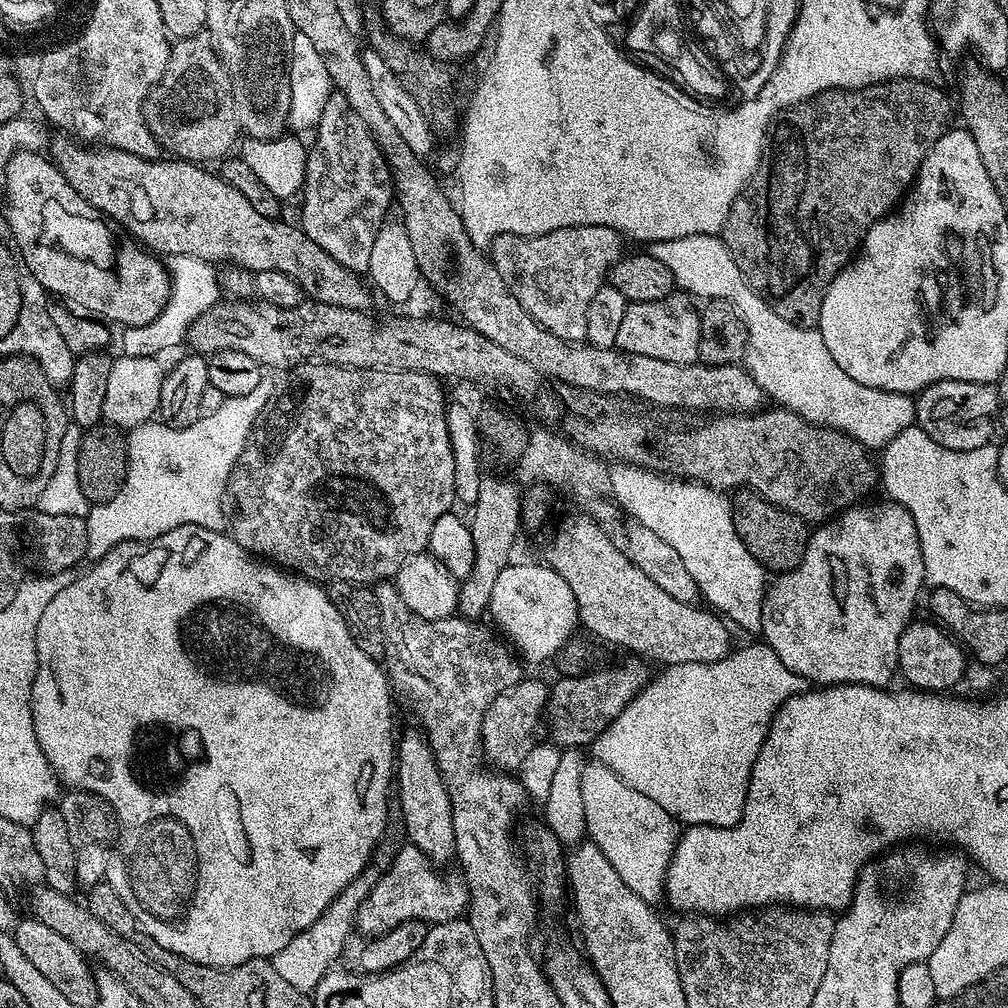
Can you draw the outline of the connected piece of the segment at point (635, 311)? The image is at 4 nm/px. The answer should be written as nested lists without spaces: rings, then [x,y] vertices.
[[[671,294],[660,301],[629,303],[622,314],[616,347],[630,354],[646,354],[646,358],[662,358],[662,362],[695,364],[700,359],[700,312],[684,294]]]

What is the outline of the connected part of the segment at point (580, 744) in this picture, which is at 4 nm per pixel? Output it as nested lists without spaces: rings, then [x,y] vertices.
[[[604,668],[601,672],[588,670],[582,676],[565,676],[557,681],[556,685],[553,683],[549,687],[548,705],[544,707],[543,719],[546,721],[546,728],[548,724],[547,739],[561,749],[583,749],[585,746],[591,746],[604,733],[606,726],[610,726],[610,722],[614,722],[614,718],[618,718],[618,714],[626,710],[626,706],[644,687],[646,675],[644,676],[640,668]]]

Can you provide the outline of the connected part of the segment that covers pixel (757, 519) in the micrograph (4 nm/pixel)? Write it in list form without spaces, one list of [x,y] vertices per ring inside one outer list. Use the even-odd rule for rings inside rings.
[[[740,490],[735,496],[736,500],[731,501],[732,529],[738,534],[740,544],[746,546],[750,554],[754,554],[757,565],[772,574],[789,572],[798,567],[806,554],[810,535],[809,521],[793,512],[785,512],[757,492]]]

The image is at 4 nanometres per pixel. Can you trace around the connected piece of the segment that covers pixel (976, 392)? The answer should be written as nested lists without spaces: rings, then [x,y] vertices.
[[[943,380],[919,393],[916,403],[917,423],[928,436],[947,449],[972,450],[989,443],[993,437],[992,418],[1001,409],[999,391],[992,384]]]

